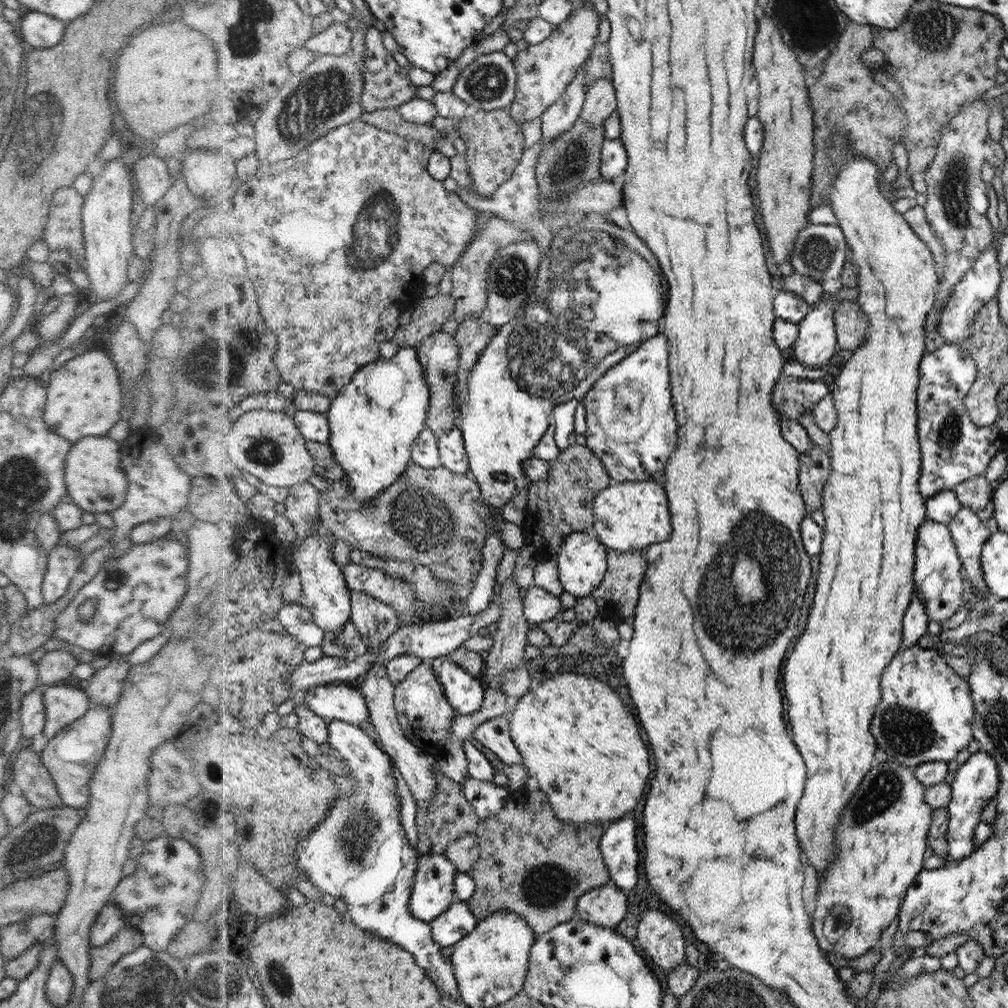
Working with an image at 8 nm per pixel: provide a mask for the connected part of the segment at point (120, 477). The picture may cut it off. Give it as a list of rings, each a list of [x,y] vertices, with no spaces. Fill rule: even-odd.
[[[88,436],[76,442],[65,460],[67,494],[83,511],[110,513],[122,506],[128,488],[126,473],[121,467],[121,444],[112,438]]]

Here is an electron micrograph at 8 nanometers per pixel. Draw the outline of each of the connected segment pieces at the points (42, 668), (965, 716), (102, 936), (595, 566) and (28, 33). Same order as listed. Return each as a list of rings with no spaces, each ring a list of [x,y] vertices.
[[[62,649],[49,651],[38,662],[40,685],[60,684],[72,676],[79,661],[69,651]]]
[[[919,645],[902,648],[882,675],[881,702],[873,716],[871,730],[878,748],[887,754],[886,762],[898,762],[914,770],[918,765],[930,762],[944,762],[956,759],[960,751],[974,739],[973,718],[977,714],[973,690],[969,680],[952,670],[945,659],[934,649]]]
[[[113,901],[104,905],[92,924],[90,946],[104,946],[109,940],[112,940],[124,925],[122,915],[122,909],[119,909]]]
[[[591,530],[574,532],[565,538],[558,558],[559,578],[564,591],[575,598],[591,595],[608,572],[608,548],[600,542]]]
[[[28,12],[20,26],[24,40],[35,48],[50,48],[62,40],[64,22],[42,12]]]

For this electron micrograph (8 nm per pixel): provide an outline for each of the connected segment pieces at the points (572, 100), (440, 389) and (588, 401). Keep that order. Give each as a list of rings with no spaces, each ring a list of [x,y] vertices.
[[[585,65],[579,70],[577,77],[570,82],[569,88],[565,90],[558,103],[550,105],[541,116],[541,133],[543,142],[552,142],[560,134],[572,128],[581,114],[581,110],[586,98],[586,86],[584,86]]]
[[[443,330],[429,337],[419,348],[421,361],[426,367],[426,378],[429,379],[432,389],[431,410],[427,420],[428,428],[436,432],[448,433],[460,426],[464,416],[463,407],[456,402],[458,394],[458,371],[461,368],[462,348],[458,345],[454,335]]]
[[[664,332],[644,342],[636,352],[629,354],[618,365],[614,365],[593,388],[585,394],[586,431],[583,436],[586,446],[600,457],[612,479],[612,483],[626,481],[654,481],[663,485],[666,465],[678,446],[678,418],[672,402],[672,382],[669,368],[669,346]]]

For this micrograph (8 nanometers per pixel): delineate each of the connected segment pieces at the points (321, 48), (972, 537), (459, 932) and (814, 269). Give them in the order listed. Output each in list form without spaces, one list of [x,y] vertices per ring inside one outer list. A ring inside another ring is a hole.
[[[333,22],[326,30],[310,38],[304,47],[316,51],[320,56],[342,56],[352,50],[354,38],[355,32],[348,23]]]
[[[961,508],[947,526],[952,532],[953,542],[957,543],[958,554],[961,554],[962,562],[965,562],[966,580],[970,587],[978,594],[993,598],[982,578],[980,566],[981,551],[991,535],[990,529],[972,508]]]
[[[457,900],[448,912],[431,922],[433,935],[443,947],[454,947],[472,932],[479,920],[469,909],[467,901]]]
[[[810,223],[798,233],[797,241],[794,242],[794,250],[790,254],[790,271],[821,283],[827,279],[840,279],[848,261],[848,250],[844,234],[838,225]]]

